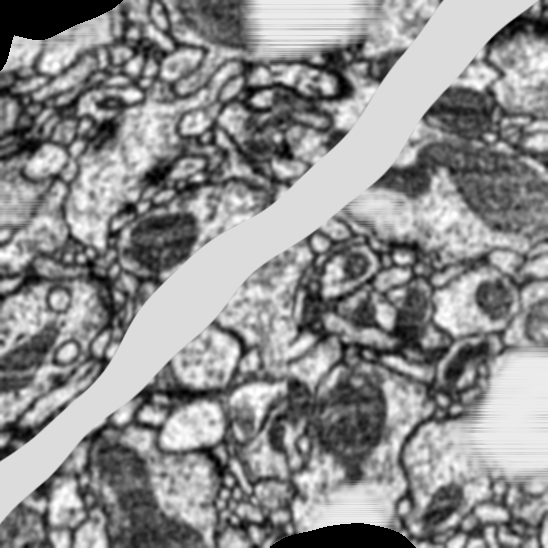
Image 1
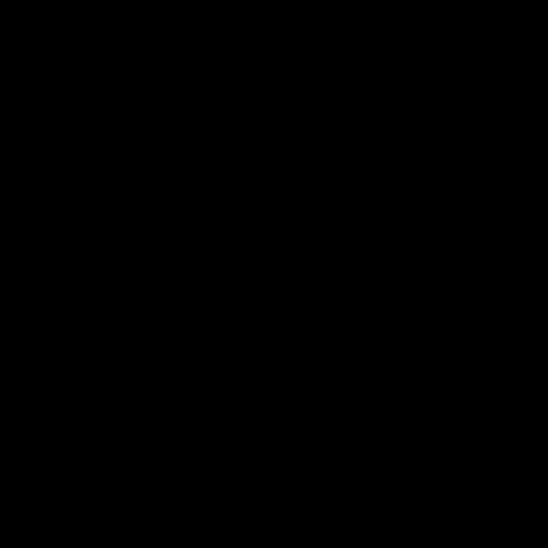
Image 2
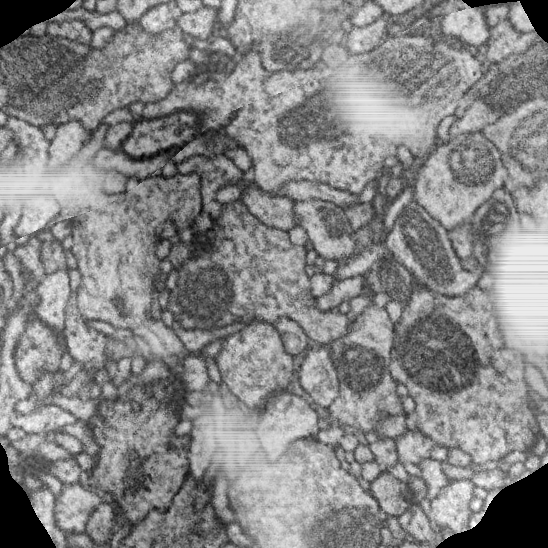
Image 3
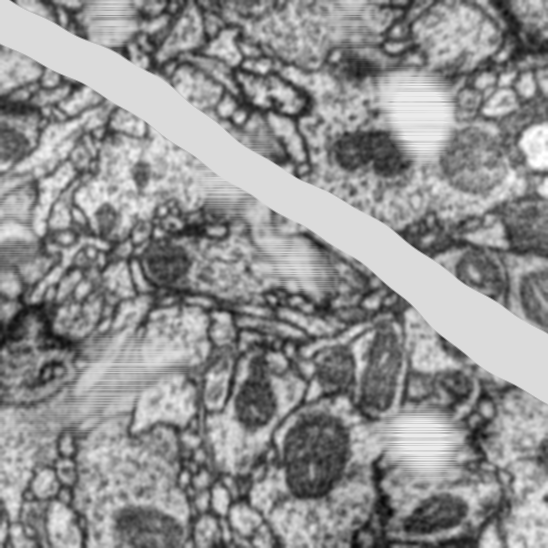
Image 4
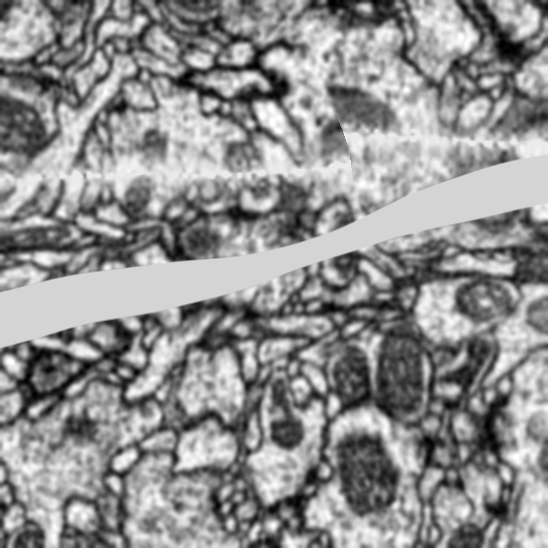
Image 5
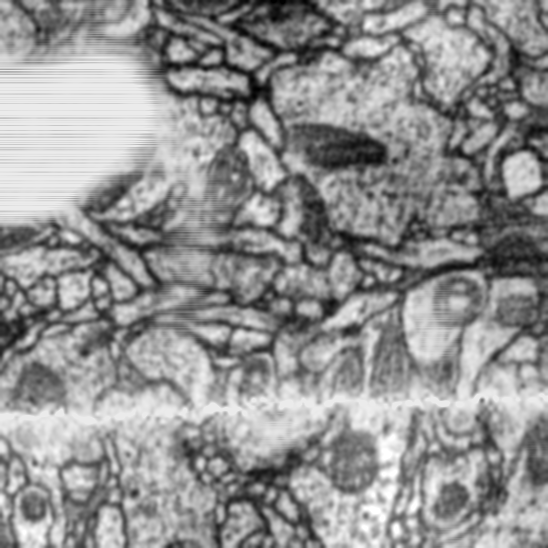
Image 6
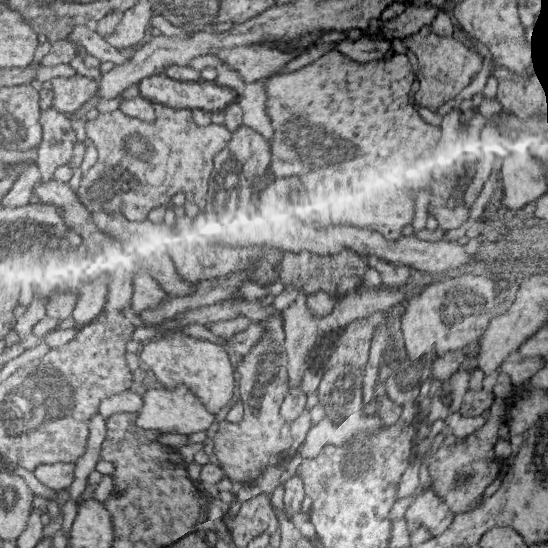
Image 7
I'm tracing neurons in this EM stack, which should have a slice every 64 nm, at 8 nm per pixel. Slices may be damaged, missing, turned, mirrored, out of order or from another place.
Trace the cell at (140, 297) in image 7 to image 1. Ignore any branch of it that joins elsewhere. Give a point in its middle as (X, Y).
(130, 154)

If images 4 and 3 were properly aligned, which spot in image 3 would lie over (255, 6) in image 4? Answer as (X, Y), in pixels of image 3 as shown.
(82, 82)

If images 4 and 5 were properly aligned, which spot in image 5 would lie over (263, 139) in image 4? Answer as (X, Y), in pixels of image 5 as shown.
(253, 131)

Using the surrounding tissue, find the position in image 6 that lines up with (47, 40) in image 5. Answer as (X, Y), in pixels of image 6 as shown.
(31, 48)

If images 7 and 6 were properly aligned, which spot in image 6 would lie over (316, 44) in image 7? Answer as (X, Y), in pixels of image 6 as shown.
(311, 37)

